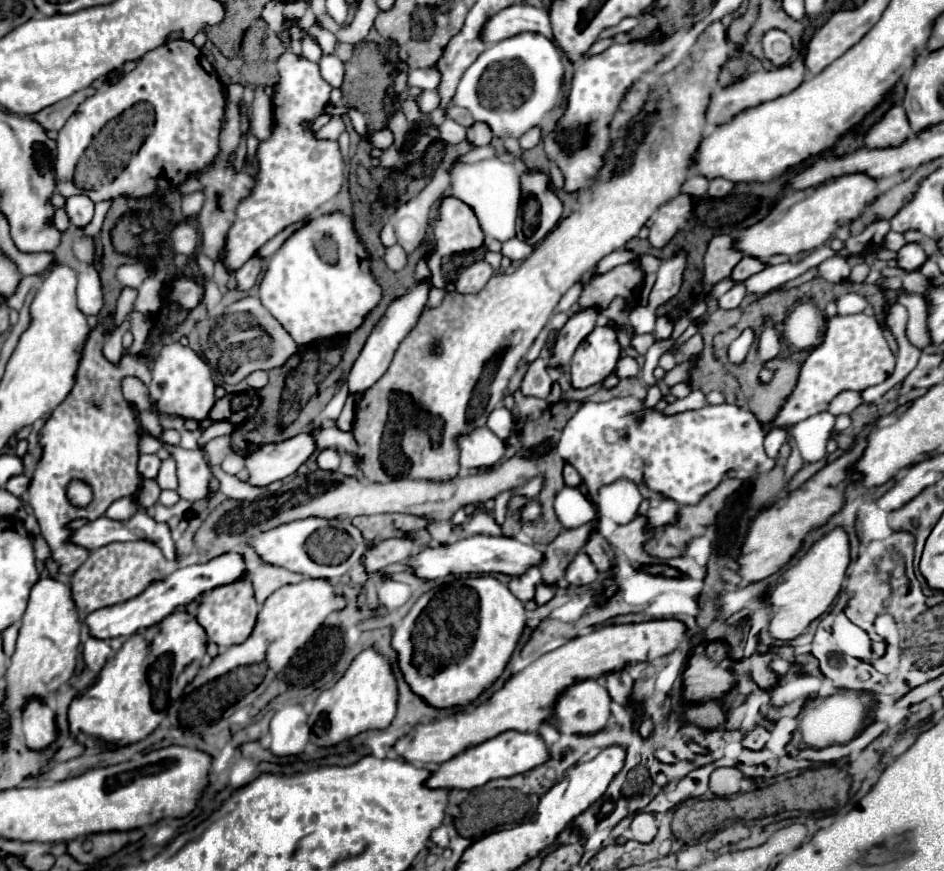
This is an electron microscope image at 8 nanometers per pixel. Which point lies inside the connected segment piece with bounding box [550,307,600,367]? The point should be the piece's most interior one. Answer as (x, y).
(580, 324)

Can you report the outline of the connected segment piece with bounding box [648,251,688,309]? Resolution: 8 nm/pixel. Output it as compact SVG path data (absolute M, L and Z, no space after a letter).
M680 251L674 257L662 261L662 265L658 269L658 279L656 279L656 283L652 287L652 293L650 293L650 303L648 305L652 309L666 303L670 297L674 297L678 293L682 273L684 273L686 265L688 265L686 251Z

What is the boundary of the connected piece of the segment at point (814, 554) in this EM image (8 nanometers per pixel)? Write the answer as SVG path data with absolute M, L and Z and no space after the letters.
M842 527L832 529L820 537L808 551L798 559L796 565L786 569L776 581L766 589L768 605L774 607L774 617L770 621L770 635L776 641L792 641L806 631L806 627L818 619L832 605L842 589L846 569L850 565L850 539Z

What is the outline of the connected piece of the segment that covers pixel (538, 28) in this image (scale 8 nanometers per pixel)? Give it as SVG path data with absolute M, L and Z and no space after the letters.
M510 5L508 9L502 9L500 13L492 15L482 31L480 37L484 43L498 43L502 39L514 37L524 31L534 31L542 33L548 39L552 39L552 29L550 29L550 19L546 9L536 9L530 5Z

